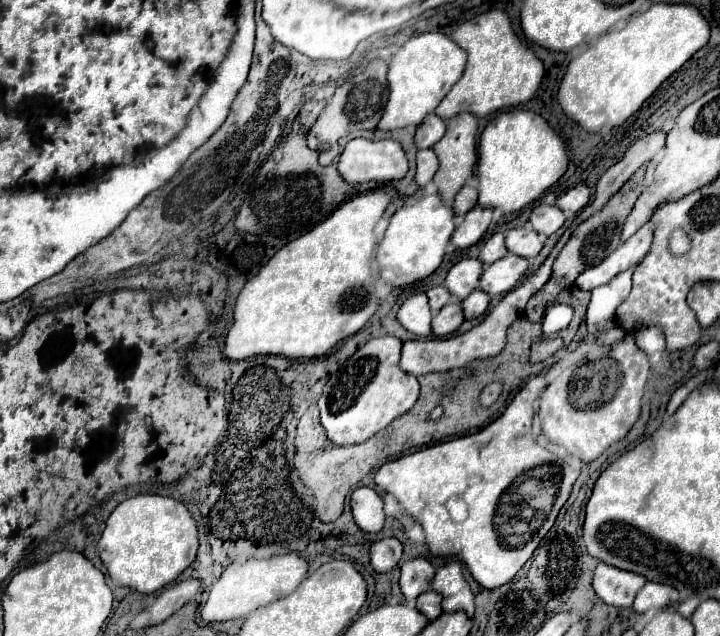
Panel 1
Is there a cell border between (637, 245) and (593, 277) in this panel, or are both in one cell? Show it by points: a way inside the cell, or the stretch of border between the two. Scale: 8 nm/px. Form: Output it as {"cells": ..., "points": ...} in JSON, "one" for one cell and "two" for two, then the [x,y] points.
{"cells":"one","points":[[615,260]]}

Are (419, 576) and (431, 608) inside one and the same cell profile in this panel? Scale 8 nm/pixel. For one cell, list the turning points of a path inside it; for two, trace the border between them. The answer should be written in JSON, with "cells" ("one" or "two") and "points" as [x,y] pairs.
{"cells":"two","points":[[413,604],[420,597],[420,594],[423,594],[424,592],[427,592],[428,590],[432,589]]}

